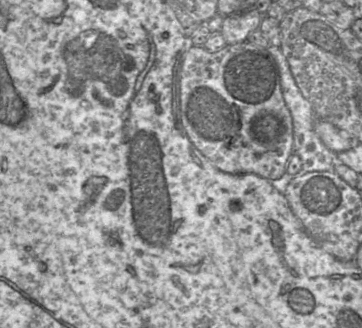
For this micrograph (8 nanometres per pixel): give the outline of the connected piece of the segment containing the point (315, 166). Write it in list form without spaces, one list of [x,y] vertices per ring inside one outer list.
[[[269,45],[266,49],[274,57],[280,70],[280,81],[284,101],[291,113],[293,121],[293,154],[300,157],[302,161],[302,172],[331,171],[337,163],[337,154],[331,151],[317,135],[314,124],[314,115],[310,102],[302,95],[295,79],[291,73],[289,63],[280,47]]]

